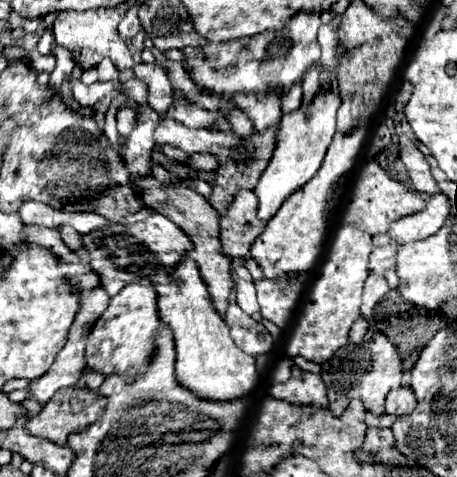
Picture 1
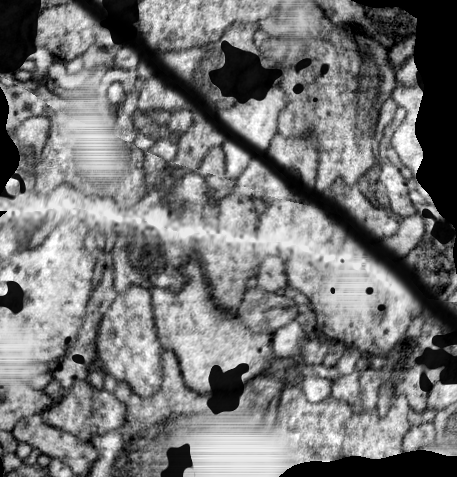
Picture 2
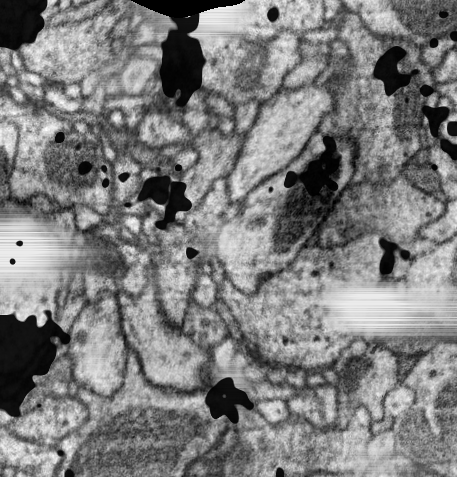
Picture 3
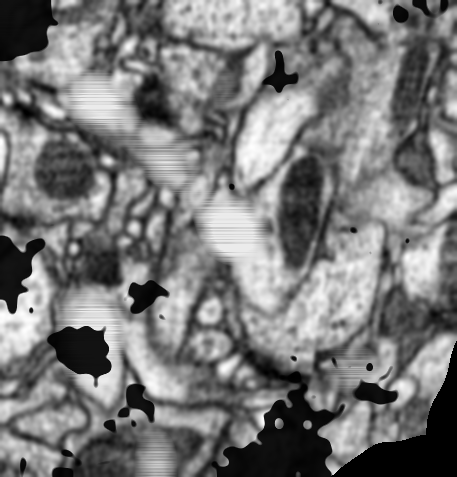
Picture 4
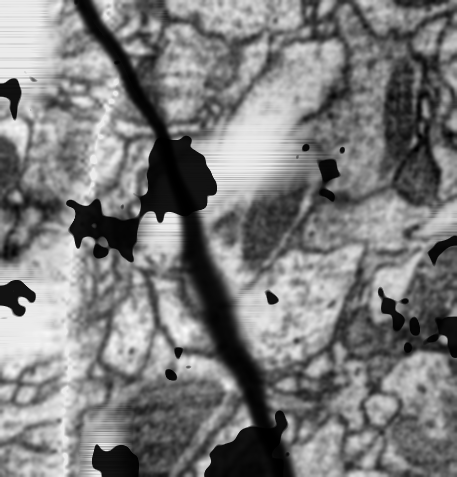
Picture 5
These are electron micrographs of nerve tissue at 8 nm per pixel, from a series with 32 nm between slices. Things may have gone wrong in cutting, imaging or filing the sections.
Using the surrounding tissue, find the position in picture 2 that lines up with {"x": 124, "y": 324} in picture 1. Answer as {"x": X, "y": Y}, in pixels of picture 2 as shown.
{"x": 124, "y": 326}

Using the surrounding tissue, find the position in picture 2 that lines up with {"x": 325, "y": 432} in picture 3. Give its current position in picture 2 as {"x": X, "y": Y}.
{"x": 361, "y": 422}

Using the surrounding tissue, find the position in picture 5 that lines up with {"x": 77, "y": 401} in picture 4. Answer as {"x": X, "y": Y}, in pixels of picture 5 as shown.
{"x": 100, "y": 373}

